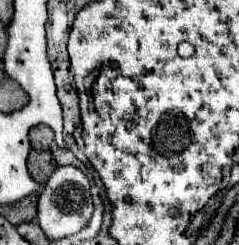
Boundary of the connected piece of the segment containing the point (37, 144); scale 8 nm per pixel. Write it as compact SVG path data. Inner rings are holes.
M40 124L30 130L30 144L34 150L50 150L52 142L54 142L54 132L48 126Z

